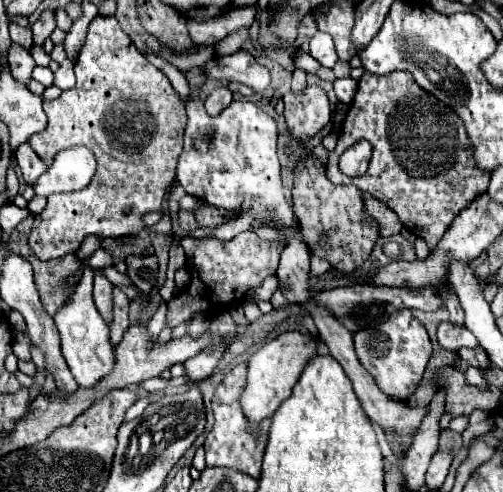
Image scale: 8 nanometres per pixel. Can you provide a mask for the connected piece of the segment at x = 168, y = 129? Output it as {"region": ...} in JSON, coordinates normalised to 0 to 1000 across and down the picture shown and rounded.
{"region":[[[189,33],[177,49],[173,81],[149,126],[149,154],[153,167],[141,183],[125,183],[113,203],[93,203],[85,211],[93,232],[93,260],[78,272],[66,272],[54,289],[93,333],[101,333],[117,305],[169,297],[193,321],[193,350],[177,382],[141,394],[105,394],[93,402],[78,459],[70,459],[58,476],[58,500],[82,528],[101,528],[149,512],[181,476],[193,484],[276,476],[276,467],[288,459],[280,439],[296,427],[320,423],[328,382],[348,366],[348,337],[364,301],[364,260],[372,232],[360,195],[336,171],[332,154],[300,126],[292,126],[292,118],[237,57],[237,45],[225,33]]]}

